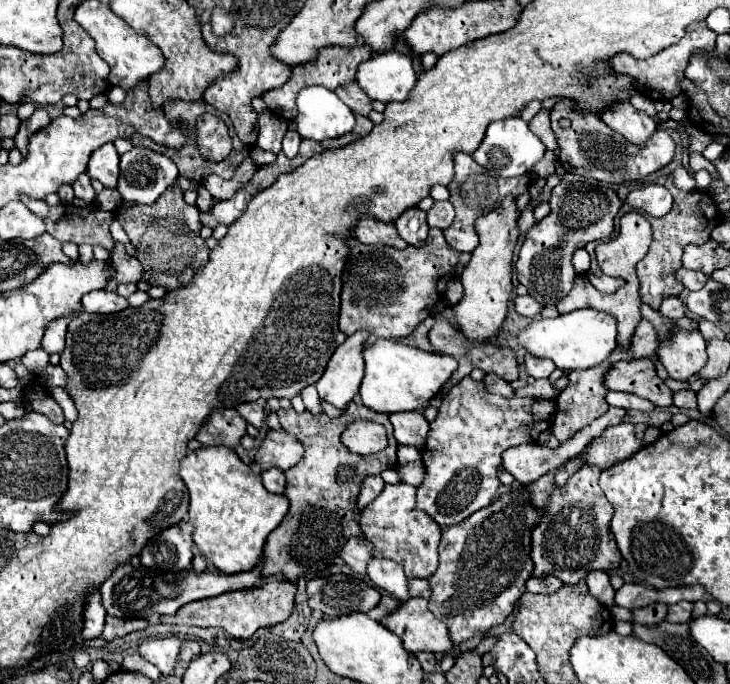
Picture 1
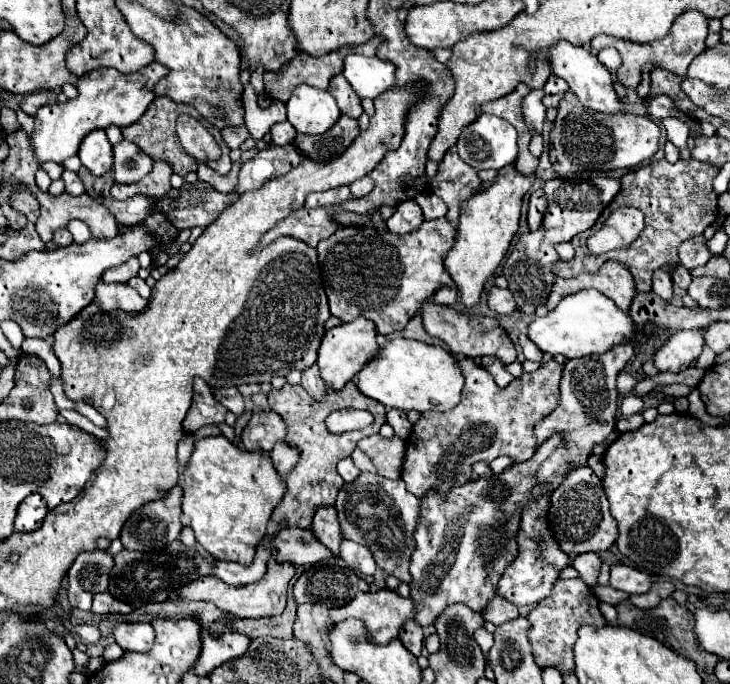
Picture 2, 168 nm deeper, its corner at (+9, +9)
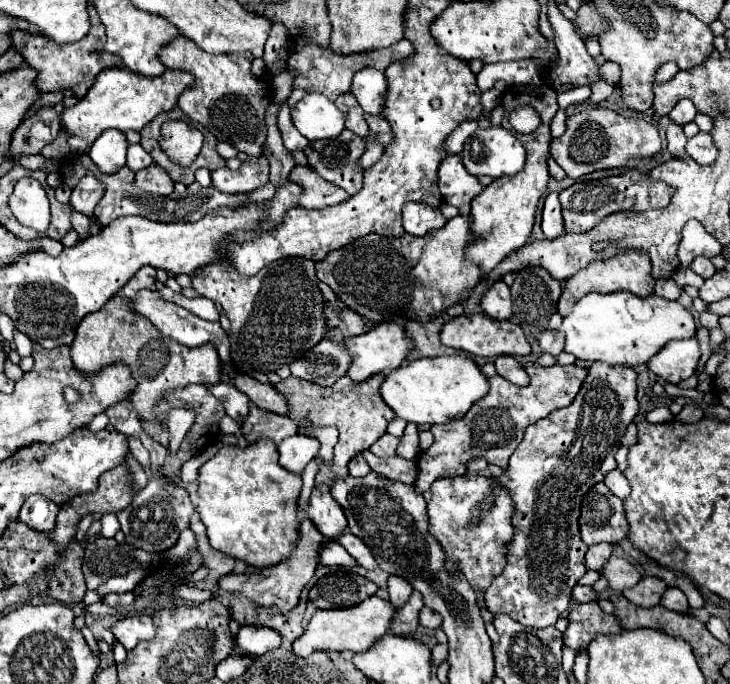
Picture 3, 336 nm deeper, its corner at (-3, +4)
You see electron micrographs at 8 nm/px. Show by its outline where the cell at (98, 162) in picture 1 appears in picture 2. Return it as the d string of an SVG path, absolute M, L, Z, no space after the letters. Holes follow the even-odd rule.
M102 129L92 131L90 135L84 137L78 157L82 165L94 173L94 175L104 175L112 169L112 145L106 139L106 133Z

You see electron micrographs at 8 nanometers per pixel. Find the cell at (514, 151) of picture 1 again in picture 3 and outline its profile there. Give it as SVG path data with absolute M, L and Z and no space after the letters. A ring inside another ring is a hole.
M478 128L466 138L460 152L464 168L470 174L486 174L490 178L512 176L524 168L526 150L512 132L498 128Z

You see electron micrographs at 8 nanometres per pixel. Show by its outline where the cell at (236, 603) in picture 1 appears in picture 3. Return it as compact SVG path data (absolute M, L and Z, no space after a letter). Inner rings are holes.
M310 518L302 520L300 532L302 532L302 538L296 546L296 552L292 552L292 558L288 562L282 562L280 566L264 568L264 570L260 570L260 574L234 574L234 572L230 572L230 574L222 576L220 588L226 592L240 592L246 598L250 598L254 604L260 604L260 606L278 606L282 612L292 610L300 600L302 588L310 582L310 578L314 576L314 572L318 568L320 548L324 546L324 542L328 542L328 538L324 538L320 534L320 530L316 530L316 526Z

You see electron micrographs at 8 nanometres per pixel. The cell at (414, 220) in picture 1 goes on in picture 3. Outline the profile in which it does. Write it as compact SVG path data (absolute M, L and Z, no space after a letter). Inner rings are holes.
M410 202L402 210L404 230L412 236L424 236L430 230L442 228L448 220L440 214L440 208L432 208L422 202Z

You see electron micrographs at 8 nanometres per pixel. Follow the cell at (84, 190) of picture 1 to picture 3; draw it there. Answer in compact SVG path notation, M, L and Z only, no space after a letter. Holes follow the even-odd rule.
M86 172L86 176L78 182L78 186L72 192L70 206L76 212L94 218L94 208L100 202L100 198L104 196L104 192L106 192L104 184L98 178L94 178L92 172Z

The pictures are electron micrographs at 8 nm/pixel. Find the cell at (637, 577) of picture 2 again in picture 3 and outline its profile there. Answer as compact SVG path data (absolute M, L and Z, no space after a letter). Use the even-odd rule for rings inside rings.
M610 556L604 562L604 566L600 568L600 574L608 580L608 586L616 592L622 592L624 588L636 586L636 582L642 576L634 564L630 564L624 558L618 558L618 556Z

